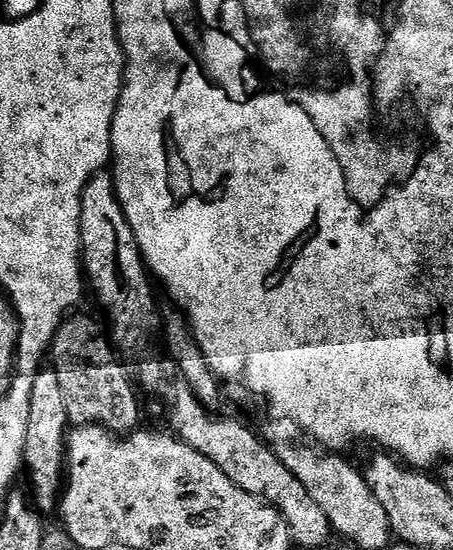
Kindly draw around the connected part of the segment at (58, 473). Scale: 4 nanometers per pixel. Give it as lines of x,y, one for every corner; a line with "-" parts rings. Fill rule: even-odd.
51,366
41,368
34,378
34,394
30,394
30,426
26,426
24,463
28,484
32,487
31,499
41,513
55,513
62,495
62,481
66,476
66,437
70,431
58,374

